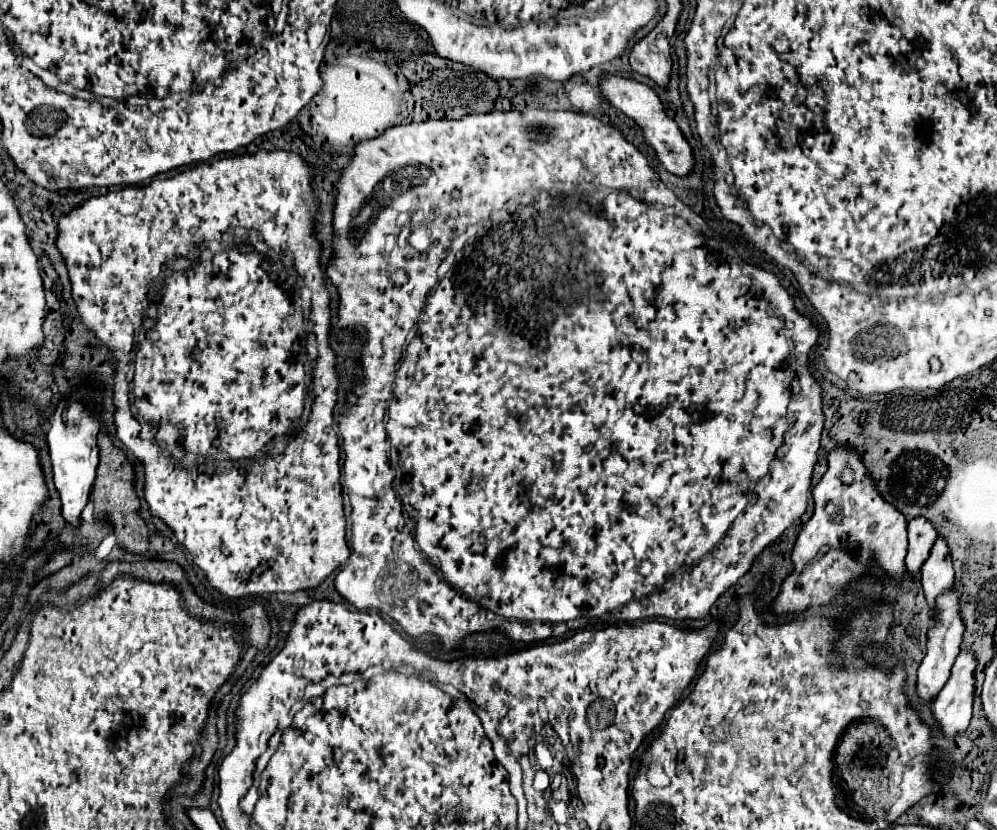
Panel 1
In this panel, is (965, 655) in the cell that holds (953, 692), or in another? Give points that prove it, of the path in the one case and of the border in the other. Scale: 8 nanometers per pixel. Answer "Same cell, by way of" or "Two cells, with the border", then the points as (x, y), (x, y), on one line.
Same cell, by way of (957, 671)

